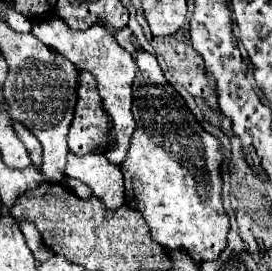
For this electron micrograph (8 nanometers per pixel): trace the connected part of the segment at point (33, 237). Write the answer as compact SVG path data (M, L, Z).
M17 219L17 223L19 223L19 227L21 227L21 231L23 231L25 239L27 239L27 247L29 247L33 253L37 253L37 251L43 247L39 231L37 231L29 221L19 221L19 219Z

